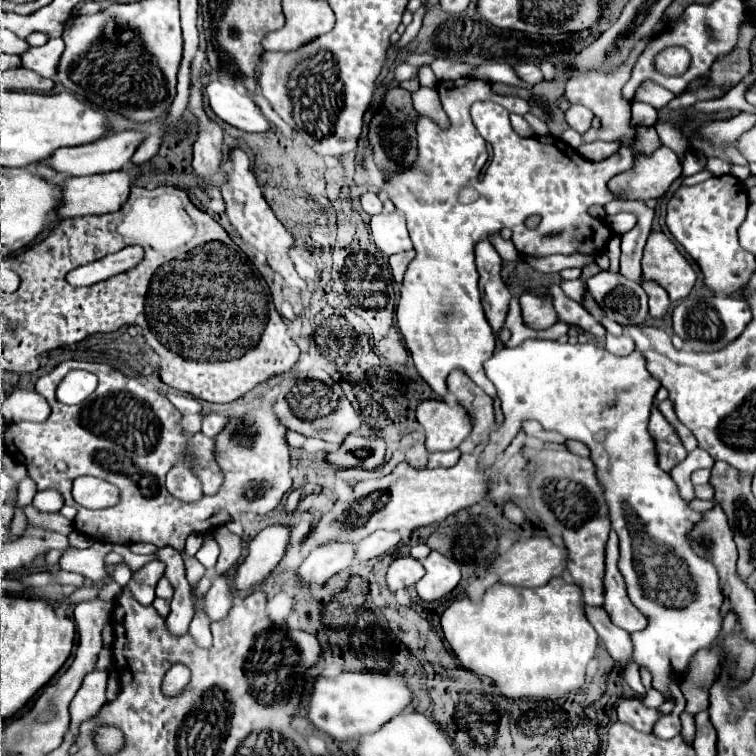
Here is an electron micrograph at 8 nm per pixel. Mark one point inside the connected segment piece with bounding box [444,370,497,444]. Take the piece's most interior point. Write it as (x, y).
(461, 390)

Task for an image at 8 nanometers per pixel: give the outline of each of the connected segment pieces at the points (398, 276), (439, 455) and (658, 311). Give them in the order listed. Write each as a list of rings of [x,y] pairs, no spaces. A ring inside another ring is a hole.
[[[413,250],[389,256],[389,266],[391,266],[391,270],[393,270],[393,278],[395,278],[395,282],[401,282],[401,280],[403,280],[403,274],[405,274],[409,262],[413,260],[413,256],[415,256]]]
[[[455,448],[455,450],[449,450],[449,452],[433,452],[429,456],[429,468],[451,468],[453,464],[457,464],[461,452]]]
[[[645,282],[643,288],[649,294],[649,314],[653,318],[663,318],[667,308],[669,308],[669,304],[671,304],[667,292],[659,284],[653,284],[653,282],[649,282],[649,284]]]

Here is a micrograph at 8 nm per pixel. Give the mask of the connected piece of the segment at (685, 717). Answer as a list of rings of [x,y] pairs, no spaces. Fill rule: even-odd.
[[[683,712],[683,714],[681,714],[681,722],[683,722],[683,732],[681,732],[681,736],[683,736],[683,740],[691,746],[693,736],[695,736],[695,720],[691,718],[691,714]]]

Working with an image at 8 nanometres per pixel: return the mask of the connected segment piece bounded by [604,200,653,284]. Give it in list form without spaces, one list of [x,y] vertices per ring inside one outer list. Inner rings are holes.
[[[615,200],[605,205],[607,216],[619,214],[619,212],[635,212],[639,216],[639,222],[633,230],[623,234],[621,242],[621,274],[629,276],[629,280],[641,282],[641,254],[647,242],[647,236],[651,232],[651,220],[653,220],[653,210],[645,206],[643,201],[619,201]]]

